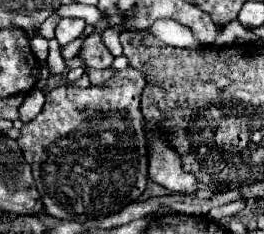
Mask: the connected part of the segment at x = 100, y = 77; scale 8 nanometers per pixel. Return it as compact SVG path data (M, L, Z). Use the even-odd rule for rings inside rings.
M111 67L109 69L91 69L87 73L89 73L89 79L91 79L91 85L103 85L105 81L111 79L111 75L115 75L115 71Z

